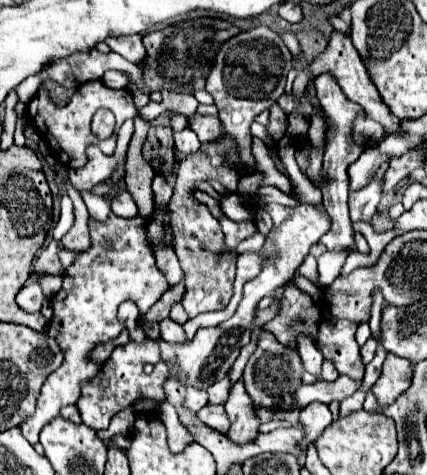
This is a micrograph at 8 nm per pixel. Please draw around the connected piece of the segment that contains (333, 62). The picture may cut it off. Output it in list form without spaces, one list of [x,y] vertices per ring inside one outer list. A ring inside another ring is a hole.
[[[334,30],[332,36],[330,36],[330,42],[328,42],[328,46],[326,46],[326,50],[324,50],[306,70],[300,70],[300,72],[298,72],[298,76],[296,76],[296,80],[294,80],[294,100],[296,100],[296,104],[298,104],[298,100],[302,100],[302,92],[304,92],[306,86],[308,86],[310,72],[312,72],[314,76],[324,74],[324,72],[330,72],[330,74],[336,78],[336,82],[340,84],[340,88],[344,90],[344,94],[346,94],[352,102],[360,104],[368,116],[372,116],[374,120],[378,120],[378,122],[386,128],[386,132],[390,132],[390,134],[392,134],[392,132],[398,132],[398,124],[400,124],[400,122],[398,122],[398,118],[390,116],[388,108],[382,104],[376,86],[372,84],[372,80],[370,80],[370,76],[368,76],[368,72],[366,72],[366,68],[364,68],[360,56],[358,56],[356,48],[352,46],[350,34],[344,34],[344,32]]]

